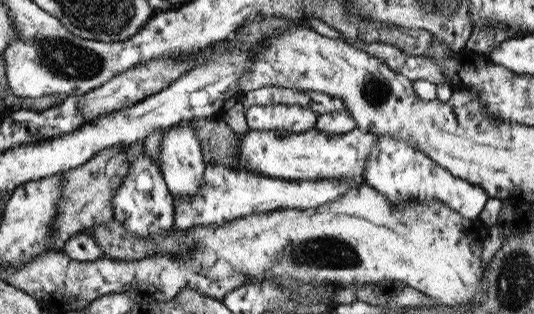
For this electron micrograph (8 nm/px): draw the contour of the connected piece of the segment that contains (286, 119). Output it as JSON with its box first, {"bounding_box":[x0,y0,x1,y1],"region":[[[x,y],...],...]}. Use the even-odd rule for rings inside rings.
{"bounding_box":[246,105,320,132],"region":[[[253,105],[246,110],[250,130],[304,132],[315,128],[320,114],[299,105]]]}

